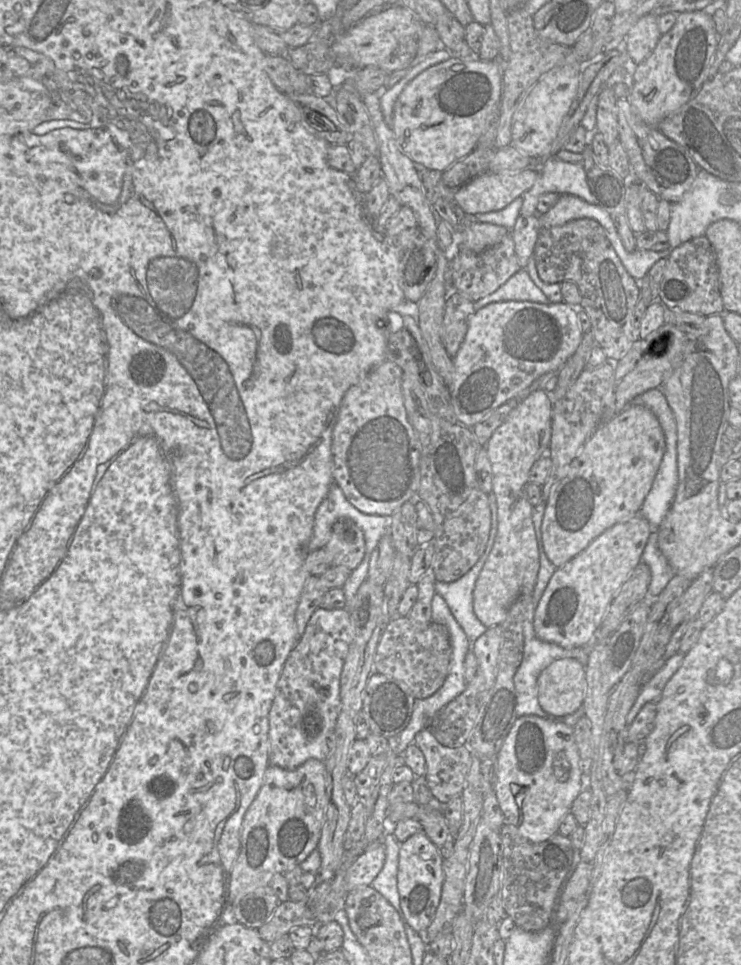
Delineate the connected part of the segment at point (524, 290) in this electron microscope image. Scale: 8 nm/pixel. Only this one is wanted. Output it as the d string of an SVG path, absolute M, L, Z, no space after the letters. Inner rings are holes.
M525 269L515 273L495 292L473 302L475 311L490 303L502 301L530 301L535 303L550 303L545 294L534 284Z

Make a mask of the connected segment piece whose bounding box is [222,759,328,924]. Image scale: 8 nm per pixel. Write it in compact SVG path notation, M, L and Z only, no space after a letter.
M310 759L295 770L285 770L277 766L269 765L264 773L260 790L247 809L242 820L239 852L231 870L227 889L227 916L229 916L229 918L227 920L222 920L223 924L232 920L234 905L239 899L253 892L259 887L267 886L276 874L284 874L285 872L294 869L296 866L299 866L315 849L317 849L321 830L326 818L327 807L328 796L326 792L326 767L324 761Z

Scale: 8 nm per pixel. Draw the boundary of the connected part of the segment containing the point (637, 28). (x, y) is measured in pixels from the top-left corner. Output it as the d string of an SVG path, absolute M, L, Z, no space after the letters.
M646 14L629 30L622 47L628 58L638 65L653 52L660 36L657 17Z

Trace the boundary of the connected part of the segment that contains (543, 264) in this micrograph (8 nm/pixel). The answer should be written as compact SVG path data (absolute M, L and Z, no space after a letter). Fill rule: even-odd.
M579 219L568 222L564 225L550 227L547 229L541 229L539 233L539 237L537 239L535 249L534 249L534 259L536 263L536 268L539 277L545 283L562 283L562 282L572 282L577 285L580 295L581 295L581 303L579 305L579 309L585 311L588 315L591 322L591 333L593 334L593 338L595 340L595 345L598 345L603 350L604 354L608 358L608 360L620 360L625 354L628 352L630 347L633 345L635 341L639 338L640 331L640 322L636 322L636 316L634 318L634 309L638 302L640 288L637 285L636 280L626 271L621 260L617 256L615 250L613 249L605 229L595 220L593 219Z

